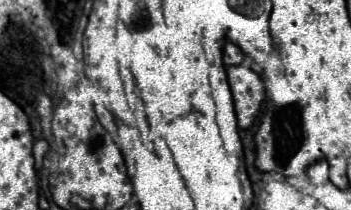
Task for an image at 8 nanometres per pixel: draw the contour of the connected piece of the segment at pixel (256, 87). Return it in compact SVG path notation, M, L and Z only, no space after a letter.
M241 63L227 67L227 77L235 101L237 123L241 129L247 129L259 113L259 105L265 97L265 87L257 73L253 73L249 67Z

